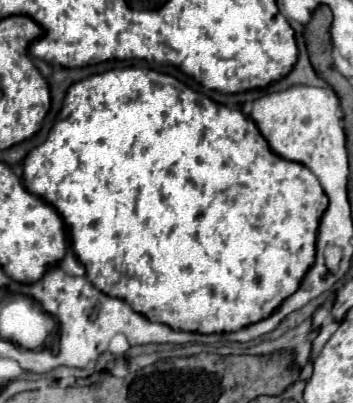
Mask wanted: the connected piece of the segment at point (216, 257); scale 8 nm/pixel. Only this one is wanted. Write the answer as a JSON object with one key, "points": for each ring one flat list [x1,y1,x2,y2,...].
{"points":[[140,67,112,69,70,85,46,141,24,157,22,181,30,193,38,195,60,213,66,229,70,231,70,245,80,263,86,267,86,279,96,289,130,303,136,313,172,329,228,333,266,319,288,295,298,289,302,277,316,259,316,231,320,217,328,207,328,197,310,169,306,169,302,163,294,163,272,153,256,123,242,111,214,103,206,95,184,85,180,87,172,85,170,75]]}

